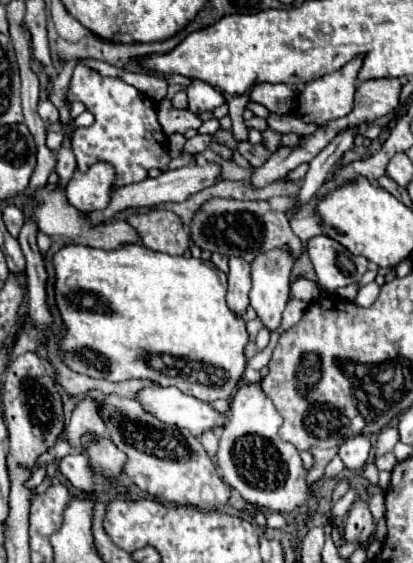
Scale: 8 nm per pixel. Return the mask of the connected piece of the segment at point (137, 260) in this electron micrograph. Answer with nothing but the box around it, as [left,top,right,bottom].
[52,243,248,403]

